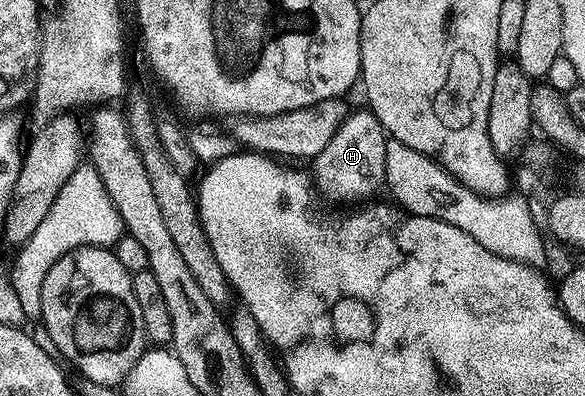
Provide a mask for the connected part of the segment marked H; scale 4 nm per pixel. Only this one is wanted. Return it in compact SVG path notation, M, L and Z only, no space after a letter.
M361 107L358 113L350 112L339 131L331 135L331 143L327 143L327 147L323 147L323 151L319 151L319 155L312 158L311 173L316 184L320 188L322 185L331 196L339 197L343 201L351 201L355 197L372 198L369 196L385 185L386 140L385 129L368 108Z

